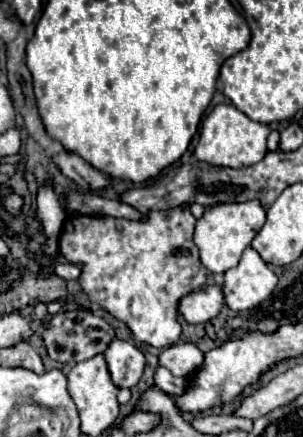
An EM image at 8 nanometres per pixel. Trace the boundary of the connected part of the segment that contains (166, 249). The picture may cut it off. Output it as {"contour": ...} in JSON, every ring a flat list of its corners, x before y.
{"contour":[[186,205,166,211,148,211,142,219,132,221,116,217,68,215,58,237,58,249,68,263,82,267,78,277,80,287,94,303,104,307,116,319,124,321,138,341,162,349,180,341,182,329,176,315,178,299,206,283,206,267,200,263,198,247,192,241,194,223,196,219]]}

